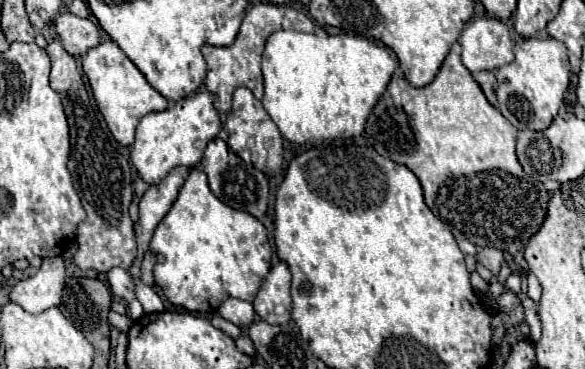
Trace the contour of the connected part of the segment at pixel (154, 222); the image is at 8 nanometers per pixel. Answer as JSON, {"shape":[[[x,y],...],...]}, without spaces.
{"shape":[[[174,168],[172,172],[168,172],[168,176],[156,186],[152,184],[142,200],[140,200],[140,222],[138,226],[134,226],[136,232],[136,242],[138,242],[138,256],[136,256],[136,264],[142,262],[142,256],[148,250],[148,242],[152,238],[154,228],[158,226],[158,222],[164,218],[164,214],[170,210],[172,202],[178,196],[180,186],[184,184],[184,180],[188,178],[190,168]]]}

